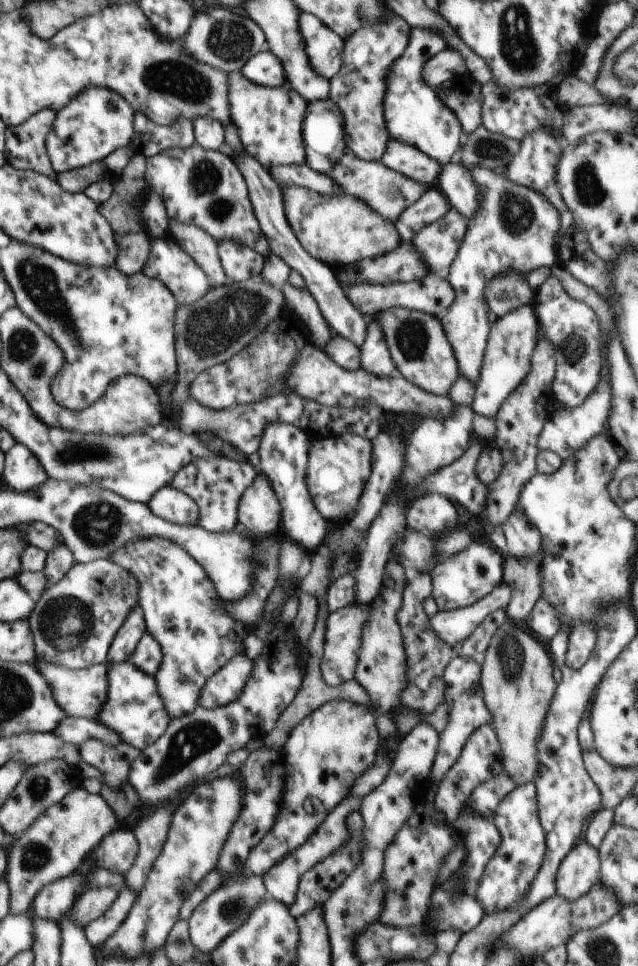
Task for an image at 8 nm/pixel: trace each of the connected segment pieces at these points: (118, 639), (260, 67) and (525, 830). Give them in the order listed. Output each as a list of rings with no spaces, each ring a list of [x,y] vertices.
[[[140,606],[129,612],[110,645],[106,666],[123,663],[132,658],[140,640],[147,633],[144,611]]]
[[[270,50],[251,56],[240,71],[258,85],[281,87],[287,84],[282,61]]]
[[[534,781],[518,785],[500,802],[491,820],[501,832],[501,842],[495,855],[487,863],[475,892],[485,914],[517,905],[517,902],[525,897],[525,892],[542,866],[547,849],[546,831],[539,819]]]

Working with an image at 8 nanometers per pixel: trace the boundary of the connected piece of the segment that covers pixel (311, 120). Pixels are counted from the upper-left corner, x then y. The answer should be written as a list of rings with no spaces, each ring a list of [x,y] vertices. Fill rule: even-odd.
[[[330,97],[307,103],[303,139],[308,166],[330,174],[336,161],[348,150],[342,111]]]

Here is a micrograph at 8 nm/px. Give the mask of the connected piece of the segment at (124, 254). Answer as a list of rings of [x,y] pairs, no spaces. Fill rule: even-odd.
[[[146,230],[139,233],[117,235],[117,243],[121,248],[118,253],[116,268],[122,274],[140,273],[151,255],[150,234]]]

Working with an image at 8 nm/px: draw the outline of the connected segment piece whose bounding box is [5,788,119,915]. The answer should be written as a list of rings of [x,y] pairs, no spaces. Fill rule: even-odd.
[[[82,788],[70,791],[64,800],[52,805],[34,821],[10,846],[9,872],[6,873],[11,895],[10,914],[30,914],[35,896],[51,882],[71,875],[88,859],[105,836],[119,827],[118,818],[102,795],[93,795]]]

